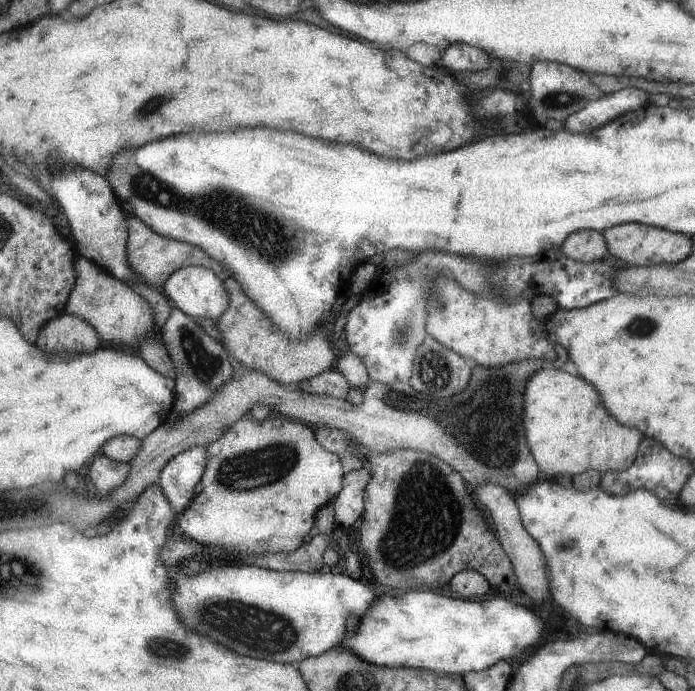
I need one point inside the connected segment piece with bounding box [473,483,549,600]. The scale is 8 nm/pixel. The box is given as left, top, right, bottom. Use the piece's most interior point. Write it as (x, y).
(526, 557)

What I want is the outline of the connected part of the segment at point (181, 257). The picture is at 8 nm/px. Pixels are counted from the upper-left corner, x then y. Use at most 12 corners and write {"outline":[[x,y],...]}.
{"outline":[[139,217],[128,226],[127,263],[148,286],[176,269],[227,267],[200,247],[158,235]]}

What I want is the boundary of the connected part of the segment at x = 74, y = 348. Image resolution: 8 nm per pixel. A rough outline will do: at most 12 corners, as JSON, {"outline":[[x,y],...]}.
{"outline":[[62,312],[45,322],[35,342],[45,352],[87,354],[96,329]]}

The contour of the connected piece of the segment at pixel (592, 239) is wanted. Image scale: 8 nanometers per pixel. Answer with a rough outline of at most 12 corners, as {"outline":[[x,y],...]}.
{"outline":[[569,234],[559,247],[565,258],[595,262],[607,256],[603,235]]}

